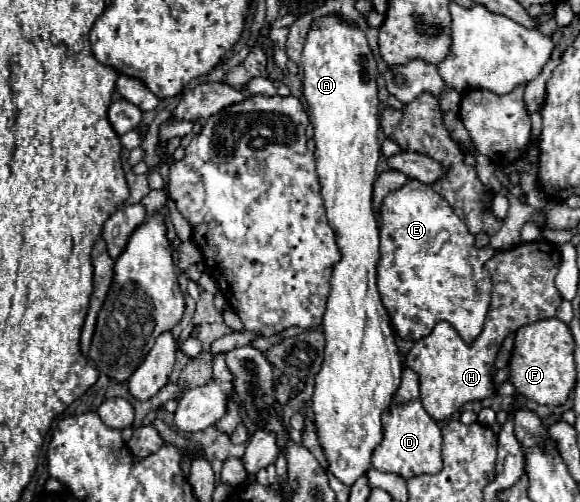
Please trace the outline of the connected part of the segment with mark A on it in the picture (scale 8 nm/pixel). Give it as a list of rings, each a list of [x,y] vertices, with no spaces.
[[[322,16],[312,22],[306,34],[302,50],[304,82],[302,92],[310,110],[310,122],[314,126],[314,158],[316,174],[322,186],[322,200],[326,208],[328,222],[336,234],[336,244],[340,248],[340,262],[334,264],[330,278],[330,296],[324,312],[324,336],[326,336],[326,356],[322,370],[316,374],[316,388],[312,394],[312,410],[316,414],[318,442],[330,462],[330,472],[346,486],[352,486],[370,468],[370,458],[374,448],[382,440],[380,416],[390,408],[392,396],[400,384],[402,360],[394,340],[388,312],[380,300],[376,288],[376,266],[378,266],[378,224],[372,210],[372,184],[376,180],[376,166],[380,158],[378,144],[378,68],[376,58],[368,46],[362,28],[354,22],[346,22],[340,16]]]

